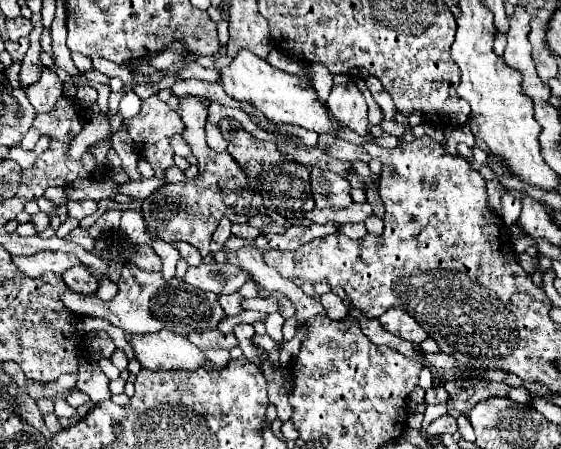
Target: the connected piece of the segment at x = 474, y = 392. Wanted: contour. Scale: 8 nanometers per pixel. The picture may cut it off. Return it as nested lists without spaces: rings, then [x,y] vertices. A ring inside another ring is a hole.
[[[454,379],[454,383],[444,383],[450,399],[448,409],[456,409],[460,413],[468,413],[478,401],[488,397],[506,397],[516,403],[528,403],[530,391],[526,387],[510,387],[506,383],[494,383],[494,381],[462,381]]]

